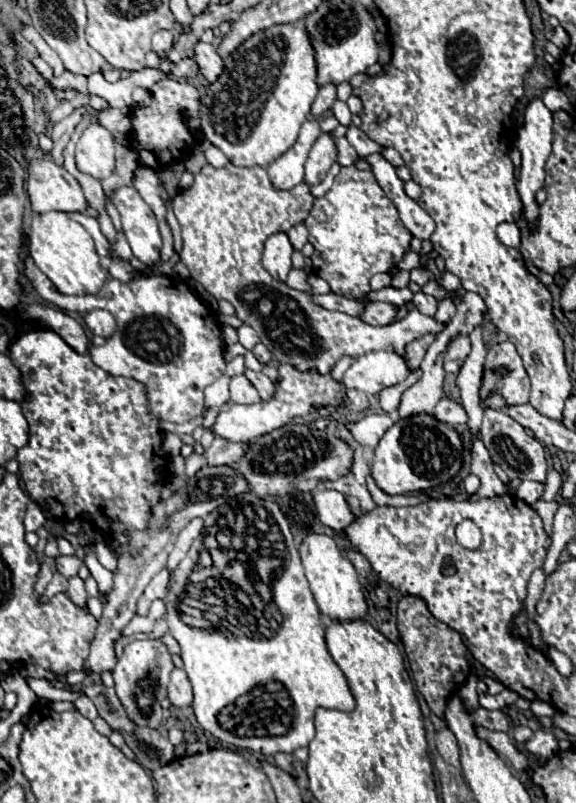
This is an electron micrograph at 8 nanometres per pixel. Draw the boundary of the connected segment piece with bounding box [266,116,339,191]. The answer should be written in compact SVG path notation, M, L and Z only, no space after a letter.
M329 116L324 121L318 121L318 119L306 121L300 129L296 143L284 155L280 155L276 161L272 161L266 167L266 173L274 189L288 191L288 189L294 189L298 183L302 183L304 181L304 161L314 141L318 139L320 133L330 132L338 125L339 122L334 116Z

